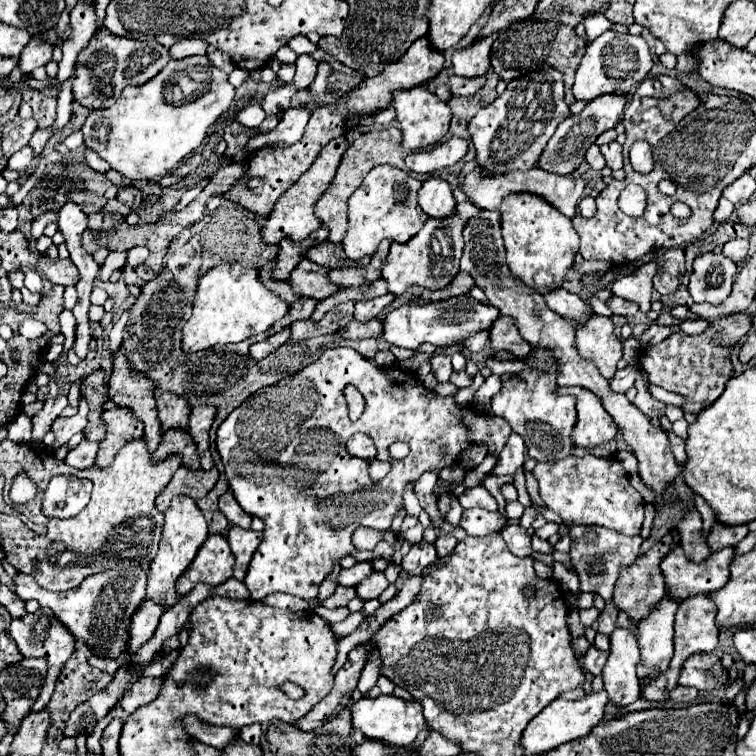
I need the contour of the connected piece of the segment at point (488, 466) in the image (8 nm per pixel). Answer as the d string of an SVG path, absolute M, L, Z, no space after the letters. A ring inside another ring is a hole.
M487 455L480 465L472 470L468 470L463 480L466 488L473 488L475 486L481 485L483 478L490 474L496 462L496 458L491 455Z

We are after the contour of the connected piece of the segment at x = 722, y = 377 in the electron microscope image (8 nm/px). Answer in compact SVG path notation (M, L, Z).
M733 314L723 320L715 320L699 336L687 336L681 330L677 330L661 344L641 350L639 354L641 370L647 374L651 384L661 386L667 392L681 394L685 398L683 404L685 412L699 414L703 408L713 404L723 394L725 384L731 378L729 374L733 372L729 360L731 350L749 332L749 328L751 328L751 318L747 314Z

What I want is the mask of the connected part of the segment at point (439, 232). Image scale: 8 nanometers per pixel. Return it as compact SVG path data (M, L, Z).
M465 200L457 204L457 214L447 220L427 220L427 224L407 244L391 244L391 252L381 266L381 278L387 282L387 292L401 296L409 286L445 288L459 272L459 258L463 254L463 224L475 216L479 208Z

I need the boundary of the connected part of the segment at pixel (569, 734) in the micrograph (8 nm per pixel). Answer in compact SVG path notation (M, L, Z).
M591 692L585 694L579 700L563 700L563 698L555 698L551 704L547 704L525 728L521 744L525 748L525 754L545 754L565 742L577 740L587 736L597 724L599 720L603 720L605 716L605 704L607 704L607 692Z

